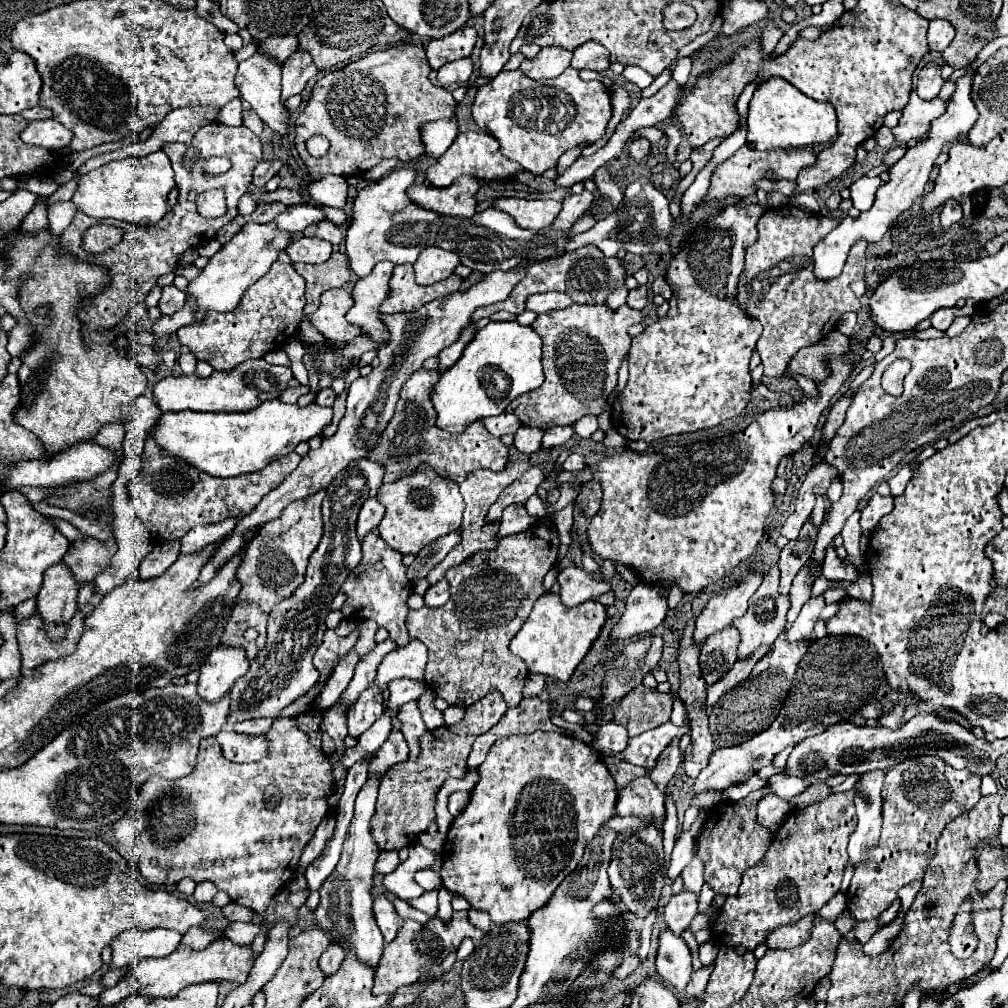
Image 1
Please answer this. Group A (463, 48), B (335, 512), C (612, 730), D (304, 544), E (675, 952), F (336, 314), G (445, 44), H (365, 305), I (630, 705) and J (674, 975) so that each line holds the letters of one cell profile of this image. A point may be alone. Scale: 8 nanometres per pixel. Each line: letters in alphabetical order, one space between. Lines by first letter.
A G
B
C
D
E J
F
H
I

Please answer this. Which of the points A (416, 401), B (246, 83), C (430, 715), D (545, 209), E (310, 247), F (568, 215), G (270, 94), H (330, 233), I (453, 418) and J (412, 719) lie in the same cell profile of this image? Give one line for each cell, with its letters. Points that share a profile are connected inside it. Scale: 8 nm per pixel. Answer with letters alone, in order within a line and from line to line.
A
B G
C
D
E
F
H
I
J

